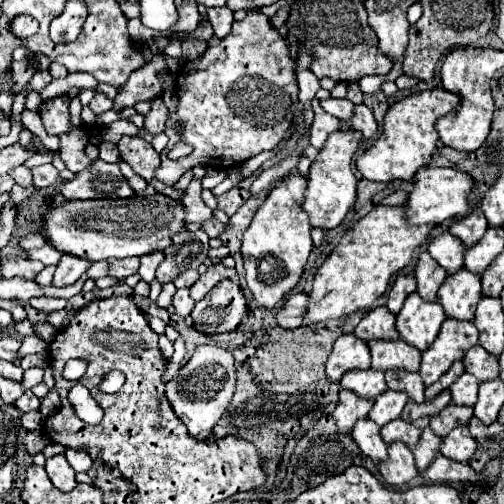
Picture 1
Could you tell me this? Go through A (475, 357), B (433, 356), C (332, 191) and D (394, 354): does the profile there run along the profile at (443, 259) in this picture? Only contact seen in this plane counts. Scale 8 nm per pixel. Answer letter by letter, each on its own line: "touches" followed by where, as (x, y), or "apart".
A: apart
B: apart
C: apart
D: apart

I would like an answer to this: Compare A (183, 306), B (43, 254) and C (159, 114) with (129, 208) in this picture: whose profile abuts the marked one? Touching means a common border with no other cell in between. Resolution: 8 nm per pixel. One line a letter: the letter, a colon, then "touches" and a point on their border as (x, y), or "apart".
A: apart
B: touches (56, 248)
C: apart

